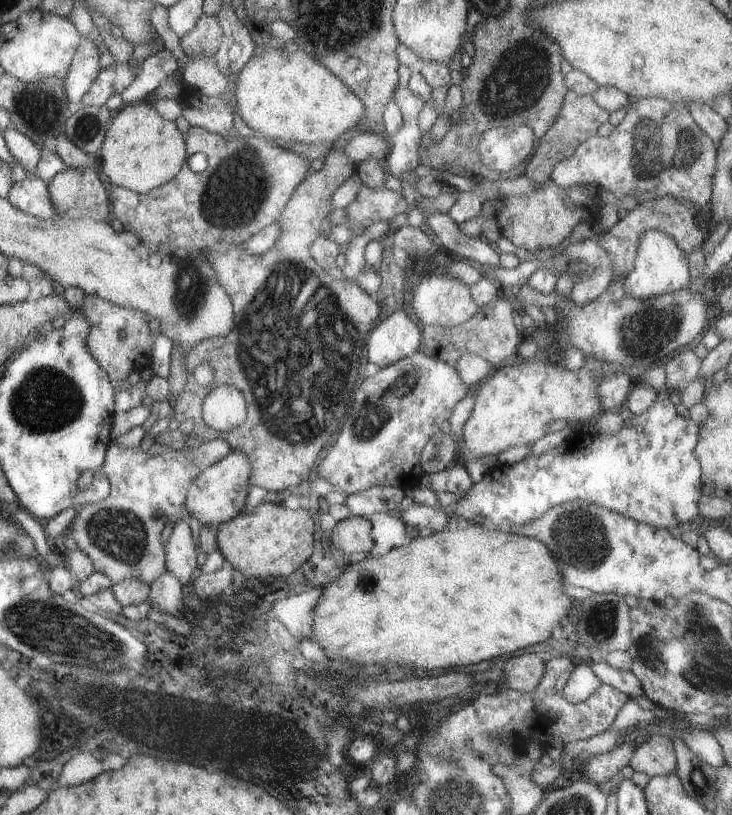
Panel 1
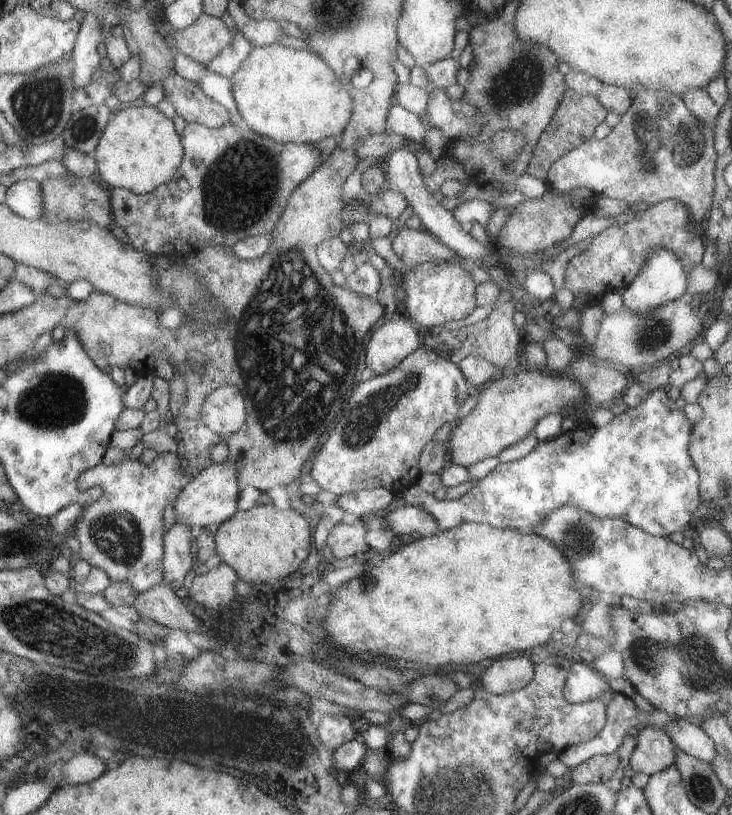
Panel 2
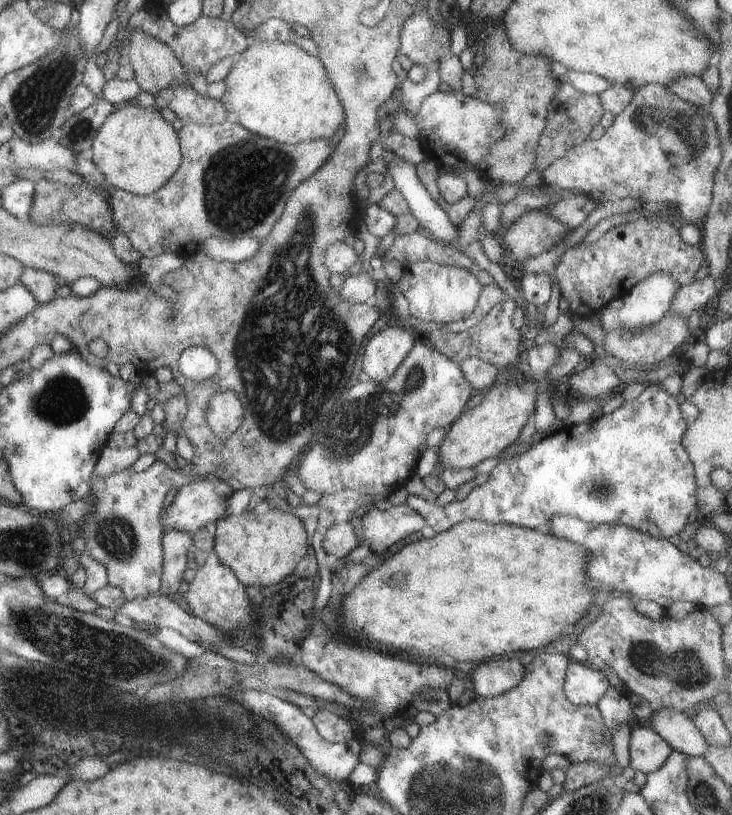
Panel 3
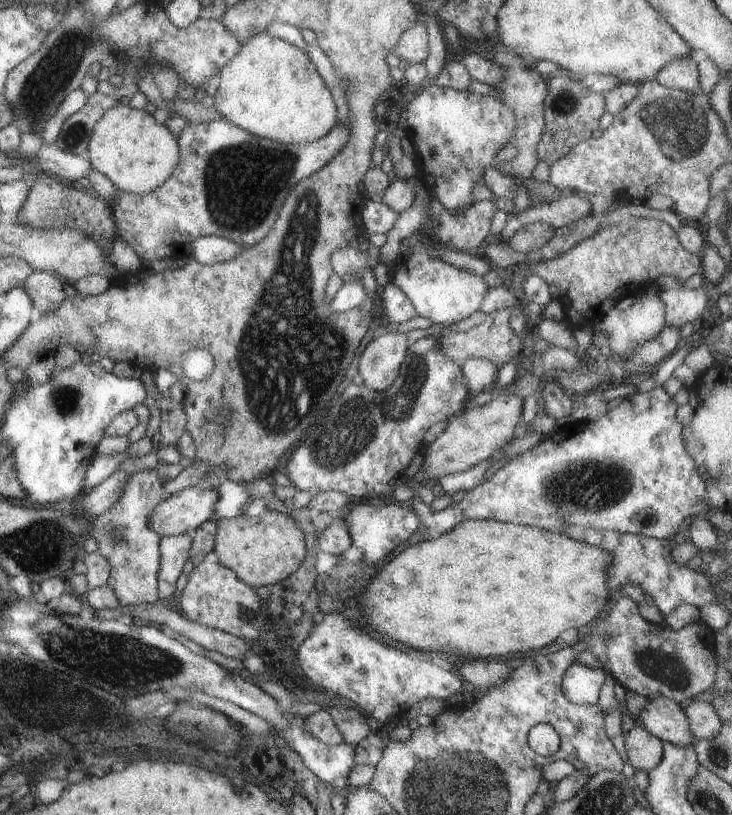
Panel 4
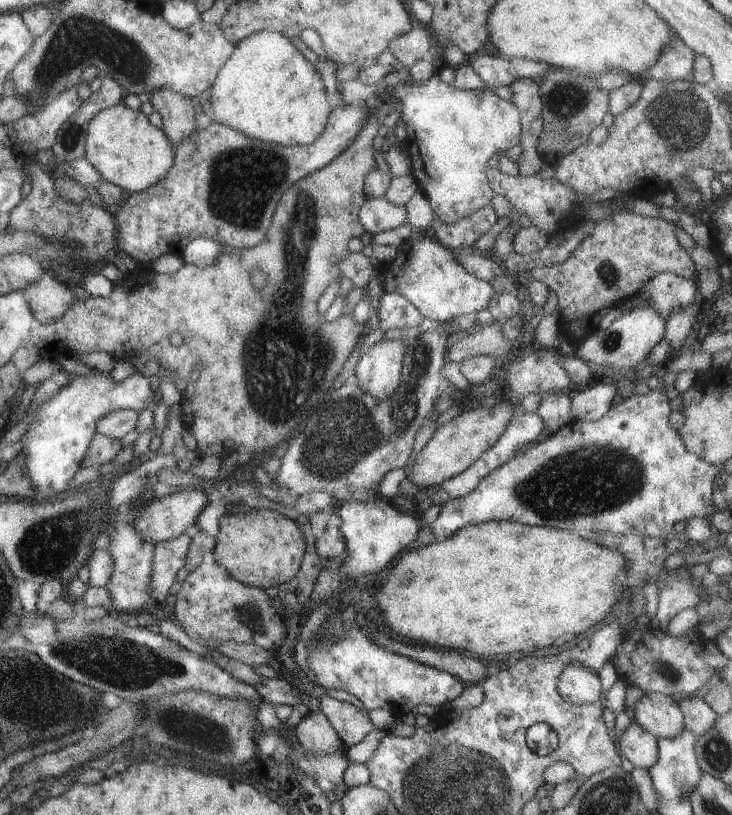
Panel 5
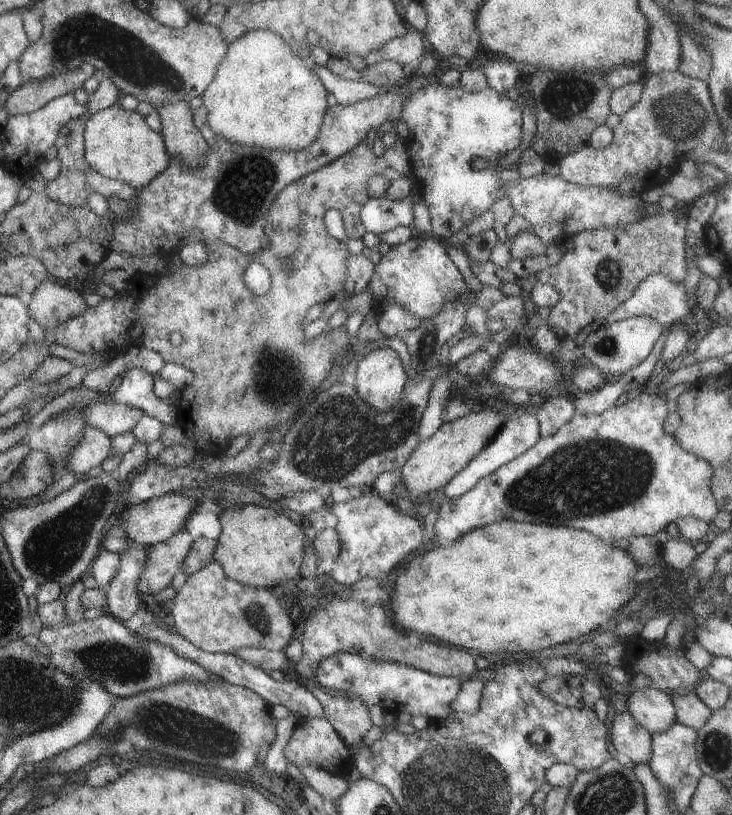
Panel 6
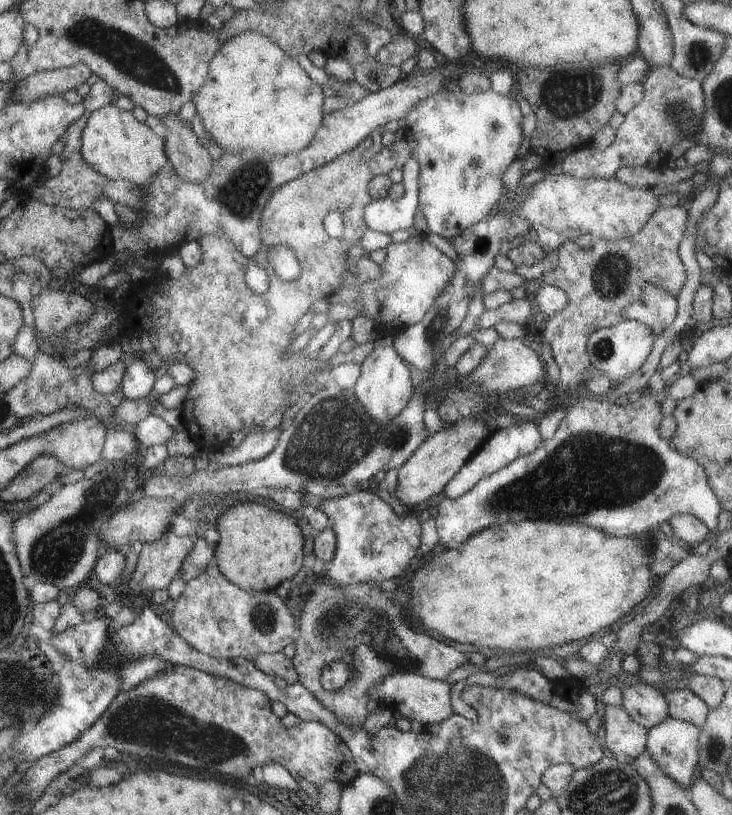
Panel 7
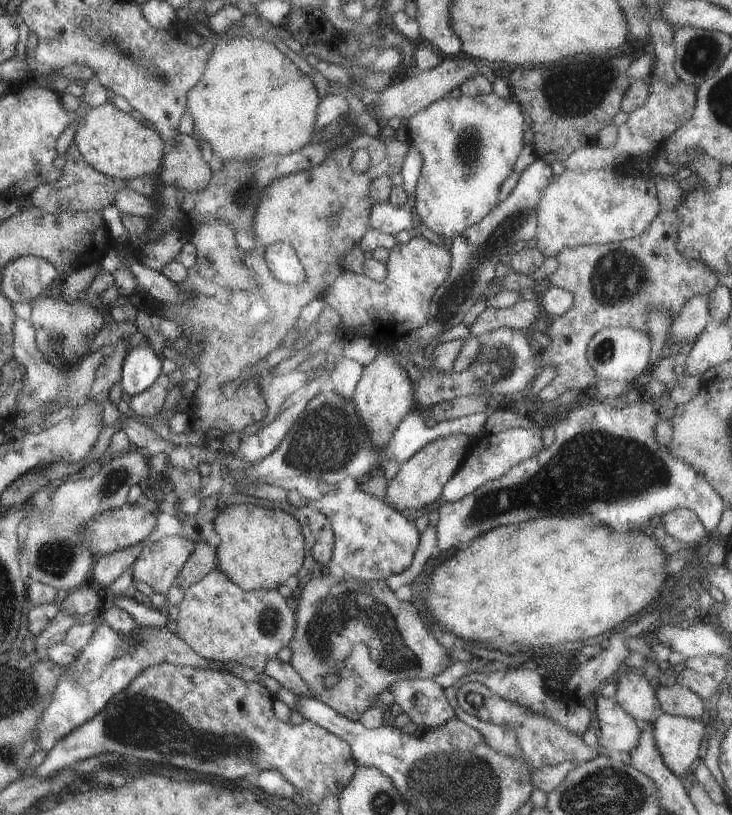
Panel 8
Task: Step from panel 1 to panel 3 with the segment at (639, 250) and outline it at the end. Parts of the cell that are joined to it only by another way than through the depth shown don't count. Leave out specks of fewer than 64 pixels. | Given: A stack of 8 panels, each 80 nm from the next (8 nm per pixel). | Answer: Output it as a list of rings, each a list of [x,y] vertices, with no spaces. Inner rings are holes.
[[[654,272],[643,280],[635,283],[622,298],[622,306],[618,309],[603,308],[601,310],[600,325],[605,331],[639,331],[642,328],[654,325],[668,312],[669,303],[676,293],[678,285],[669,273]]]

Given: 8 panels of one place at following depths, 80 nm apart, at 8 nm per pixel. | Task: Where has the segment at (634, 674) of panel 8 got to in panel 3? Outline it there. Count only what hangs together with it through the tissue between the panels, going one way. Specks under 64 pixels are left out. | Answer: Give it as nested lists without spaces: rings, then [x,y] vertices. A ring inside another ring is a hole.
[[[661,707],[652,711],[650,726],[671,748],[689,757],[701,757],[707,744],[687,714]]]

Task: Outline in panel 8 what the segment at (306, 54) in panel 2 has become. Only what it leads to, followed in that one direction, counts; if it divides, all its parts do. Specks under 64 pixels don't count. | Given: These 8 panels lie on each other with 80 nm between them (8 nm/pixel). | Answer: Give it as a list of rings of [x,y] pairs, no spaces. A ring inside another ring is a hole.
[[[233,37],[217,41],[217,43],[214,44],[199,80],[186,92],[184,112],[187,112],[192,118],[192,135],[197,138],[197,140],[205,140],[205,142],[209,144],[213,156],[219,158],[221,162],[243,161],[249,160],[249,158],[259,158],[267,155],[286,155],[307,144],[311,136],[316,132],[314,128],[314,118],[319,101],[320,98],[317,97],[317,92],[315,91],[315,86],[311,78],[305,73],[301,73],[301,71],[293,65],[293,62],[283,55],[272,42],[255,37]]]

